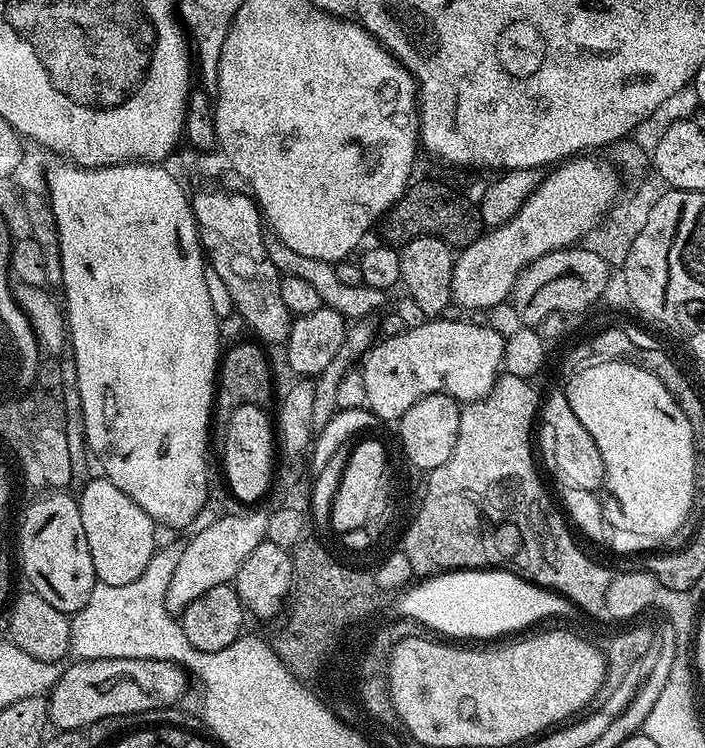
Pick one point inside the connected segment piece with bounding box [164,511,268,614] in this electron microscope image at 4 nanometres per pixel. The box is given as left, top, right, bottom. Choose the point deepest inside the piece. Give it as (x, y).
(213, 557)

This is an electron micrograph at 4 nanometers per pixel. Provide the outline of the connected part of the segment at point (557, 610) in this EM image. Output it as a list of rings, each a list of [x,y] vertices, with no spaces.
[[[503,570],[441,572],[438,576],[429,576],[413,583],[399,596],[396,608],[401,617],[433,633],[441,632],[444,635],[441,637],[469,636],[472,642],[488,642],[491,636],[520,634],[528,630],[523,628],[539,620],[548,620],[551,616],[577,615],[578,612],[576,605],[560,593],[541,588],[530,580],[523,580],[521,576]]]

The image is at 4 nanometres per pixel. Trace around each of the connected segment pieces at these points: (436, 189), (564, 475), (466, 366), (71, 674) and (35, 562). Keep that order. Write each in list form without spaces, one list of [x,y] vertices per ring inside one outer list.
[[[424,180],[421,184],[413,183],[404,196],[391,208],[378,232],[392,246],[402,246],[419,236],[438,236],[459,250],[470,246],[482,235],[482,221],[479,211],[468,205],[464,196],[459,196],[452,188],[439,184],[436,180]]]
[[[554,390],[543,399],[540,408],[540,427],[538,432],[538,448],[543,465],[554,472],[560,486],[565,489],[586,489],[597,491],[605,483],[605,463],[594,443],[594,438],[582,426],[582,422],[574,415],[570,407],[567,393],[563,390]]]
[[[428,318],[423,322],[424,324],[413,323],[406,330],[404,334],[397,337],[383,337],[379,342],[373,343],[372,347],[368,349],[366,355],[363,357],[362,366],[359,372],[362,376],[362,381],[365,383],[365,405],[366,408],[376,416],[377,421],[384,422],[384,420],[392,420],[392,422],[399,421],[402,414],[406,414],[406,410],[410,410],[410,406],[414,406],[414,402],[418,402],[424,396],[430,394],[438,394],[444,392],[448,396],[452,396],[457,402],[471,402],[473,400],[480,400],[486,395],[494,386],[496,377],[501,375],[502,365],[504,362],[504,341],[503,335],[499,336],[492,328],[487,328],[484,324],[471,324],[468,320],[448,320],[449,318]]]
[[[102,658],[76,660],[61,671],[58,682],[47,693],[48,722],[53,729],[65,732],[102,718],[133,716],[155,708],[171,708],[181,703],[190,677],[172,660],[142,658]]]
[[[52,490],[32,500],[19,517],[20,533],[24,540],[19,544],[20,564],[29,580],[31,591],[38,593],[50,606],[75,614],[88,604],[98,583],[94,558],[86,546],[86,530],[82,530],[82,514],[75,495],[67,496],[64,490]]]

